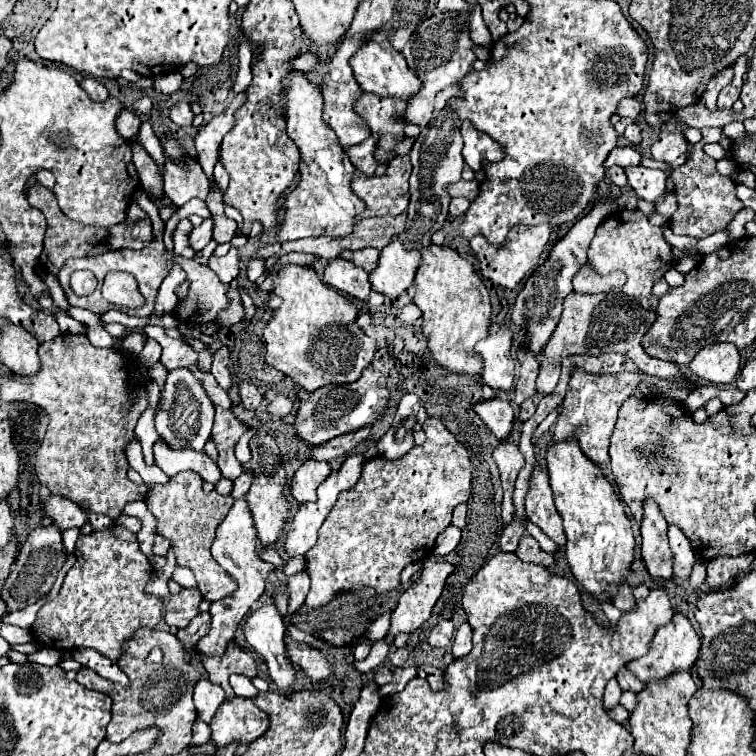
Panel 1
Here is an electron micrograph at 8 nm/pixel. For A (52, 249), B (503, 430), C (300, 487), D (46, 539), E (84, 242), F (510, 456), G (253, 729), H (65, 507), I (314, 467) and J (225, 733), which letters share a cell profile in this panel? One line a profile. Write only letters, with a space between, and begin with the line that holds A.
A E
B
C I
D
F
G J
H

